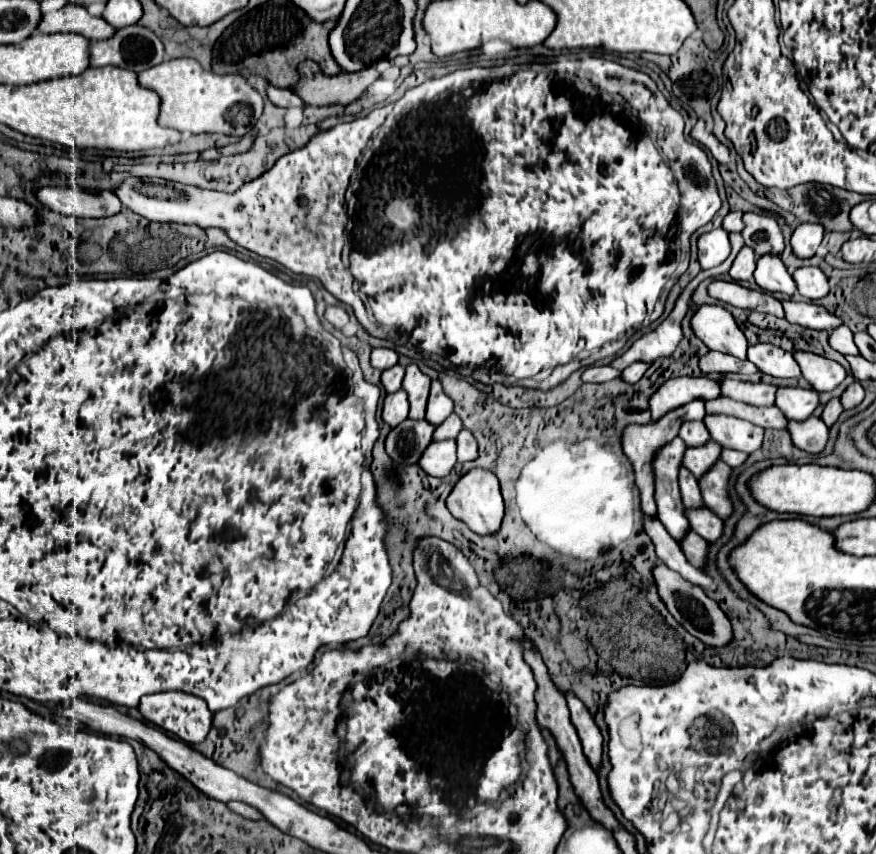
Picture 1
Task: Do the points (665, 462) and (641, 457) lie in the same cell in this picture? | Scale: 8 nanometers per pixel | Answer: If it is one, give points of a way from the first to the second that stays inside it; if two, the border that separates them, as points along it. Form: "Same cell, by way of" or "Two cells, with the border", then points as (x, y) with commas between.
Two cells, with the border (657, 519), (658, 510), (656, 500), (654, 499), (656, 490), (652, 461), (657, 457), (657, 452), (663, 446), (679, 437)

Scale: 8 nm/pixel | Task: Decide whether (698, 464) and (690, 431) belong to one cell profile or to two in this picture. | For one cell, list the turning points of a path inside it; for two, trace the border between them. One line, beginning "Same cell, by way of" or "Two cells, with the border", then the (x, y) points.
Two cells, with the border (688, 447), (699, 447), (700, 445), (708, 444), (712, 439)

